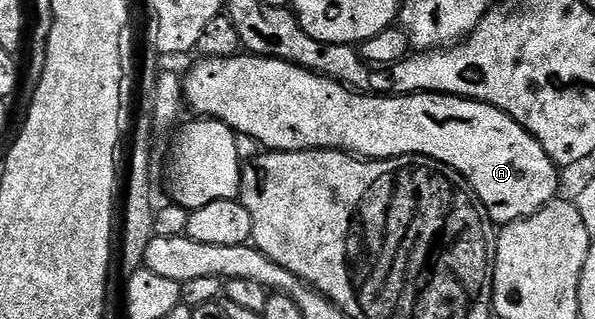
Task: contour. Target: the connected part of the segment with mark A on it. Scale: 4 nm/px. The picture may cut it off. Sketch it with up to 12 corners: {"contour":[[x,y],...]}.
{"contour":[[201,58],[184,102],[268,151],[425,155],[493,224],[557,198],[518,121],[460,95],[353,91]]}

